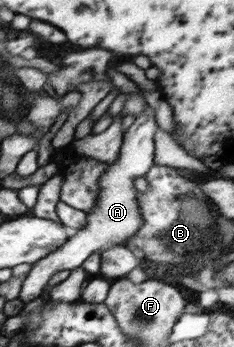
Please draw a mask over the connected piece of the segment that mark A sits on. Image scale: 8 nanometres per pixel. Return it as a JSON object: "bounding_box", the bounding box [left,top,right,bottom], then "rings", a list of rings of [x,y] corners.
{"bounding_box":[18,108,160,300],"rings":[[[149,108],[147,112],[136,116],[135,122],[125,131],[120,158],[109,165],[109,169],[103,173],[100,181],[100,194],[97,199],[97,207],[89,213],[87,225],[70,234],[65,245],[55,250],[55,254],[49,254],[39,262],[39,266],[31,268],[23,280],[18,300],[33,300],[41,296],[42,290],[49,284],[58,272],[65,270],[75,270],[83,266],[83,262],[101,252],[105,246],[119,245],[135,236],[143,224],[143,211],[137,199],[138,192],[135,188],[135,180],[147,176],[147,172],[156,164],[156,140],[155,135],[160,133],[160,129],[155,122],[155,110]]]}

